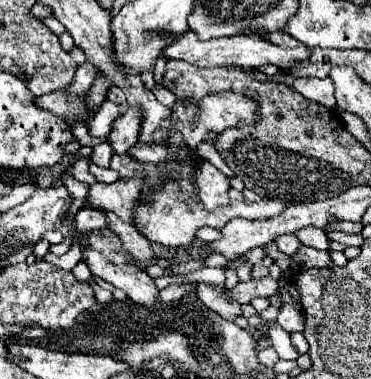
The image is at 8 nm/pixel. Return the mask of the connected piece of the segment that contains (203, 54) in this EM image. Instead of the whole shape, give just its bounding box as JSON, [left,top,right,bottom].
[162,30,310,68]

